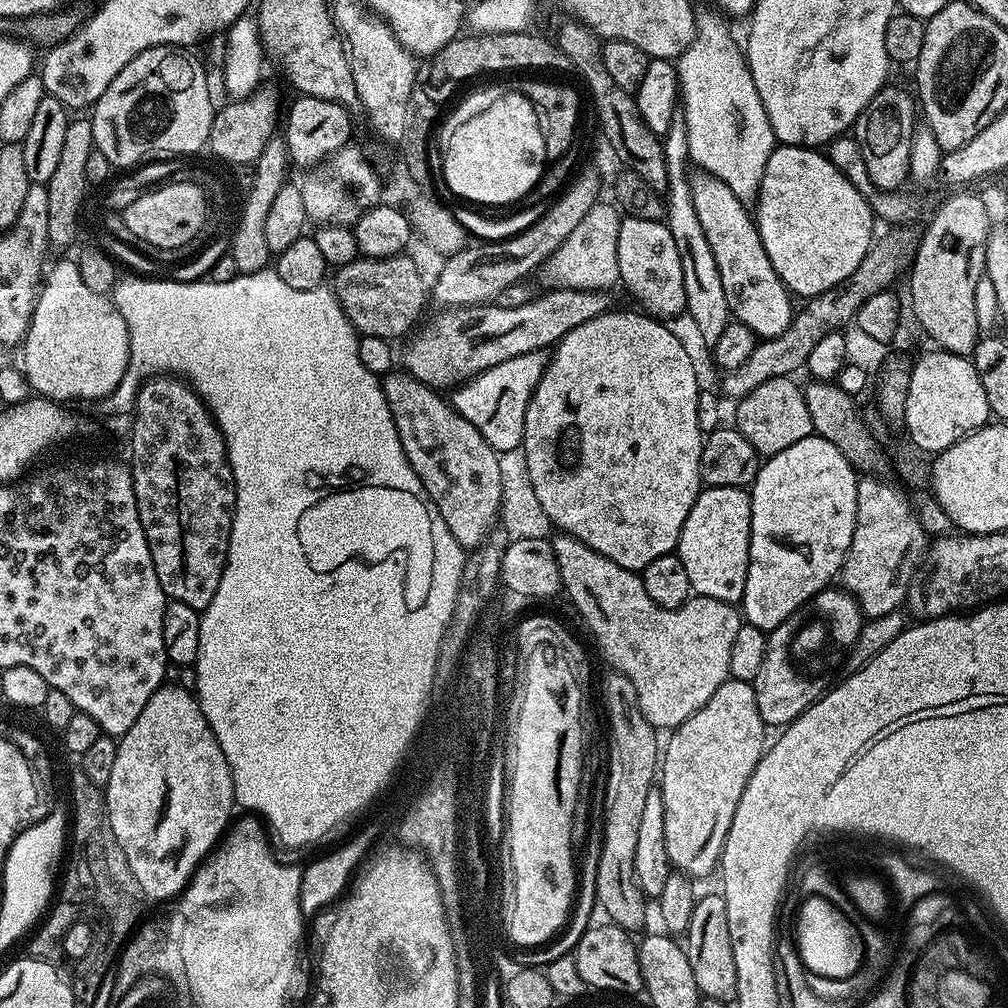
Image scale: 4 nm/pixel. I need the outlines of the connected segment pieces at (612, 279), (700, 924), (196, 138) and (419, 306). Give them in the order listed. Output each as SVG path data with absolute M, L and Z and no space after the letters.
M605 202L596 203L595 206L590 210L588 214L586 214L585 218L582 219L582 222L579 222L578 226L575 227L573 231L571 231L570 236L566 238L564 242L556 250L554 250L553 254L545 263L542 265L542 273L544 272L544 276L549 280L549 285L552 288L573 288L574 290L594 290L595 292L603 292L605 290L611 289L611 284L614 285L620 279L620 271L618 270L618 250L616 247L618 246L618 230L620 229L620 221L622 219L621 213L617 211L615 207L611 208L610 205L605 204Z
M719 891L709 896L701 895L690 914L690 926L686 933L686 951L694 982L701 997L735 1001L738 990L738 973L734 967L734 946L730 946L730 926L726 918L726 902Z
M176 46L142 50L133 60L126 62L126 66L122 66L118 78L106 86L106 94L102 94L102 98L92 105L90 119L95 151L106 154L108 161L117 169L128 170L149 158L160 158L165 154L196 152L207 145L214 115L212 92L208 89L208 76L203 66L184 52L187 51Z
M408 254L386 258L360 256L354 262L335 269L335 275L334 291L338 302L360 336L386 338L396 342L399 336L407 337L425 315L426 289Z

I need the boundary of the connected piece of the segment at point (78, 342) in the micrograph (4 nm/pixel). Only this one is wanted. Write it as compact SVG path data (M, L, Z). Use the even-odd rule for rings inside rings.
M75 259L60 260L43 273L40 294L22 345L22 371L37 397L57 402L99 402L122 382L128 367L128 331L111 295L94 294L82 282Z

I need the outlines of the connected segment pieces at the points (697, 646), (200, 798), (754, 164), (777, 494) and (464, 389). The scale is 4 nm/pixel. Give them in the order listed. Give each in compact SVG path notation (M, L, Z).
M563 534L554 536L550 543L560 567L563 591L568 591L573 606L588 623L587 631L597 640L597 646L607 649L607 663L615 671L630 678L630 682L634 682L634 690L638 690L638 702L646 722L650 722L657 730L671 730L686 722L686 718L706 706L706 702L710 702L710 694L714 694L714 690L718 690L718 686L729 679L730 650L742 623L737 605L727 604L718 598L693 595L677 608L663 608L649 601L644 581L633 569L618 566L618 562L610 562L610 558L590 550L578 538Z
M162 686L152 695L150 702L142 706L142 714L138 714L134 726L119 737L110 782L102 788L109 830L126 854L145 901L171 901L179 897L193 872L225 835L236 804L226 754L222 754L222 746L218 746L218 738L214 738L214 730L210 730L200 703L189 689L187 692L184 688L168 687Z
M702 10L696 12L696 40L688 49L679 56L675 61L676 72L680 75L680 94L679 99L682 101L682 115L686 126L686 138L689 139L689 161L693 165L696 164L697 169L703 170L707 175L716 176L724 182L726 186L730 186L730 190L734 190L734 194L738 194L738 198L745 202L755 201L756 193L760 191L760 182L766 162L770 158L770 154L778 147L778 141L774 130L770 126L770 118L766 118L766 110L762 106L762 98L758 98L758 86L754 86L754 78L748 69L748 62L745 53L736 45L736 40L732 37L732 32L728 29L729 21L723 15L717 14L715 11Z
M810 435L802 438L802 442L794 442L794 446L786 446L778 454L767 457L761 463L756 481L750 486L752 498L752 533L750 534L750 562L746 570L746 590L742 601L742 616L745 621L758 626L766 634L776 629L790 614L794 614L807 600L815 598L819 592L824 591L839 577L840 569L844 567L844 559L850 550L850 542L854 538L854 526L856 525L856 486L858 483L857 469L845 458L842 451L828 442L826 438L818 435Z
M544 350L518 354L518 358L506 358L506 362L498 362L498 366L490 366L490 370L451 389L452 408L458 410L458 414L462 414L486 442L490 442L496 453L523 445L526 410L548 364L548 357L549 353Z

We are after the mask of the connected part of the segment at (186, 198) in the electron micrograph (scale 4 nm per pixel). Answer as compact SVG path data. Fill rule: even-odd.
M164 182L151 190L141 191L136 200L125 208L122 219L127 235L131 238L142 238L142 242L150 242L150 246L181 248L205 231L203 228L208 220L208 206L209 197L198 185Z

